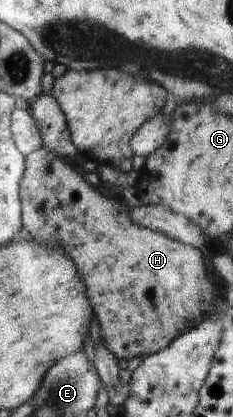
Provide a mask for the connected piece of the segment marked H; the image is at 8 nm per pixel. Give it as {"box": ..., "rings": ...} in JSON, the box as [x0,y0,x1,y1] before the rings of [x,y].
{"box":[20,147,215,361],"rings":[[[43,147],[24,159],[25,172],[20,186],[21,225],[33,239],[62,248],[72,260],[97,316],[103,345],[118,361],[144,358],[162,351],[189,329],[197,317],[205,317],[213,311],[215,286],[207,277],[208,261],[199,248],[132,223],[125,202],[101,186],[90,185],[75,163],[67,163]]]}

